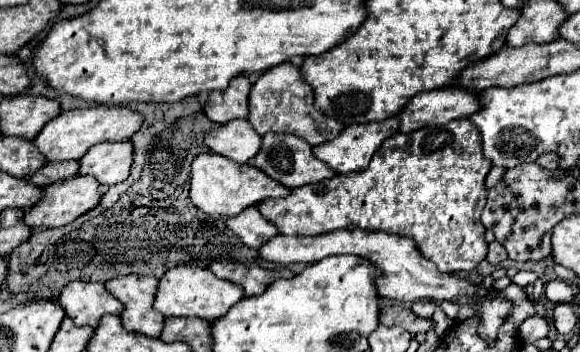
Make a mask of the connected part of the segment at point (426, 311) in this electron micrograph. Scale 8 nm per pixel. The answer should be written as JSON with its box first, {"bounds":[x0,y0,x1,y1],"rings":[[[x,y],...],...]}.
{"bounds":[412,299,436,319],"rings":[[[420,299],[420,301],[416,301],[416,303],[412,305],[412,313],[418,315],[418,317],[426,317],[426,319],[432,317],[434,309],[436,309],[436,303],[430,301],[430,299]]]}

